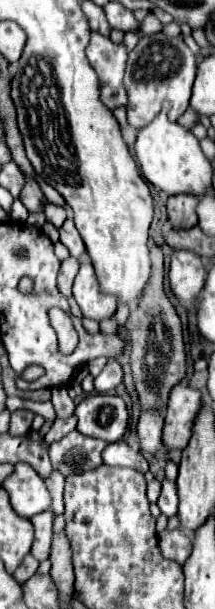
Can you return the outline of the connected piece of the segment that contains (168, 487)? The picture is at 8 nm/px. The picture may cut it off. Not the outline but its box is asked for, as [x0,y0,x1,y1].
[157,477,179,517]

